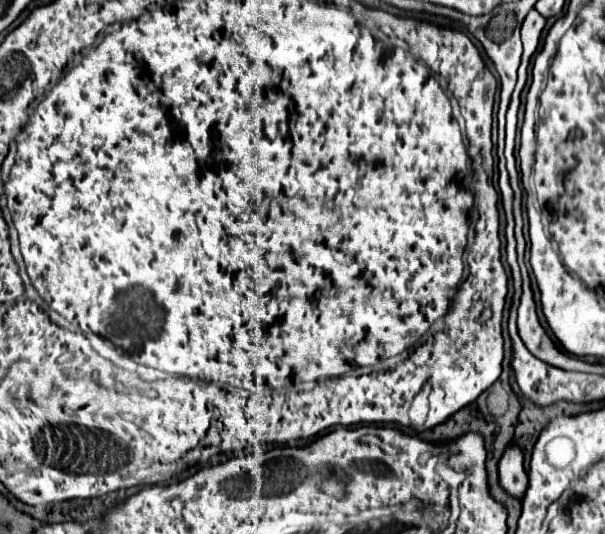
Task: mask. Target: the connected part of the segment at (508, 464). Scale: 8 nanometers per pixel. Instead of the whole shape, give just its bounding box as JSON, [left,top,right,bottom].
[498,446,528,498]

